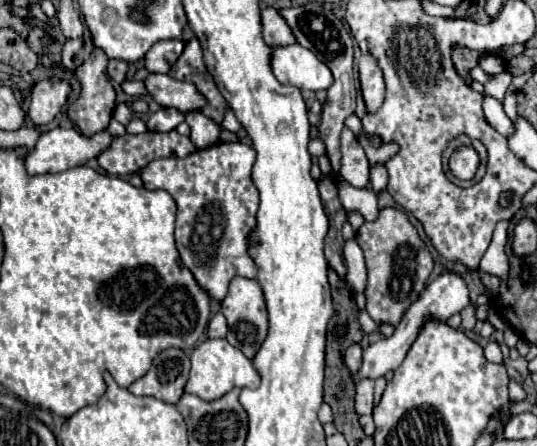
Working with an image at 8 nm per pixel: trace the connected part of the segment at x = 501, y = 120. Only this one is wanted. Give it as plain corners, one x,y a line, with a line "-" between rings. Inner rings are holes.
486,95
486,99
484,99
484,115
486,115
488,123
490,123
500,135
512,137
512,135
516,133
514,123
508,119
508,115
506,115
504,109
502,109
502,103
496,101
496,99
492,99
490,95

